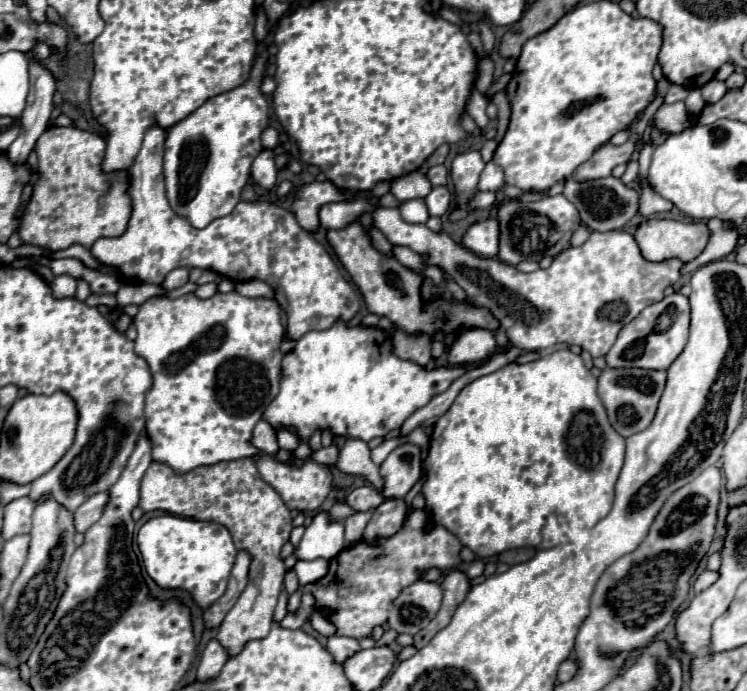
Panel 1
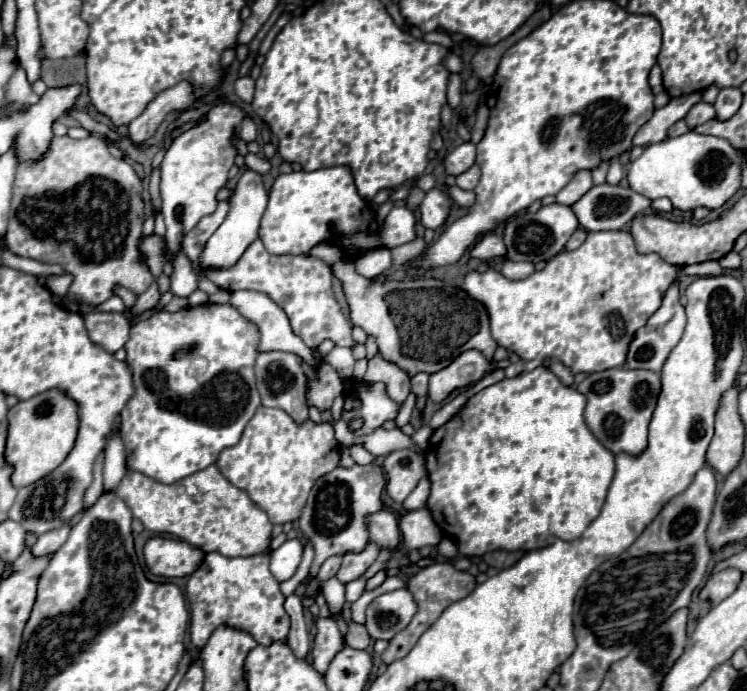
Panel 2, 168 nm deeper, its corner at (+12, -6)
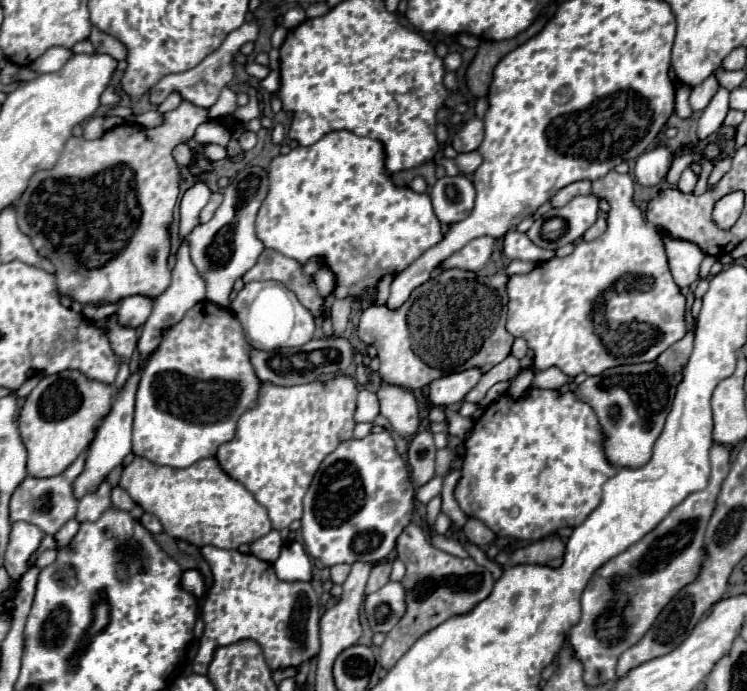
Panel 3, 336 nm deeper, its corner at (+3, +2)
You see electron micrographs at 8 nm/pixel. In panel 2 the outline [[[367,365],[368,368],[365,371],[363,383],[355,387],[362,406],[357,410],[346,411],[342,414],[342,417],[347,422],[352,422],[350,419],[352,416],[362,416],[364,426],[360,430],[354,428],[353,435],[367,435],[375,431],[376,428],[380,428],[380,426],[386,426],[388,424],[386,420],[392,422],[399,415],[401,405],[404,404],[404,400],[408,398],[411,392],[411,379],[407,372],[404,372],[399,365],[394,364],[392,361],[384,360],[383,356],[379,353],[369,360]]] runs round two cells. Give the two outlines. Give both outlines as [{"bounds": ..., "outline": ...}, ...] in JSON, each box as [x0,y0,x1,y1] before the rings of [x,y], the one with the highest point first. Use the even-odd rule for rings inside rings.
[{"bounds":[363,353,411,404],"outline":[[[379,353],[369,360],[367,365],[363,383],[367,385],[384,384],[389,398],[396,404],[404,404],[404,400],[411,392],[411,379],[407,372],[404,372],[399,365],[392,361],[384,360]]]},{"bounds":[342,383,401,435],"outline":[[[361,383],[355,387],[355,391],[362,406],[357,410],[346,411],[342,414],[347,422],[352,422],[350,419],[352,416],[362,416],[364,426],[360,430],[354,428],[353,435],[367,435],[380,426],[386,426],[388,424],[386,420],[392,422],[401,411],[401,405],[389,398],[382,383],[374,385]]]}]

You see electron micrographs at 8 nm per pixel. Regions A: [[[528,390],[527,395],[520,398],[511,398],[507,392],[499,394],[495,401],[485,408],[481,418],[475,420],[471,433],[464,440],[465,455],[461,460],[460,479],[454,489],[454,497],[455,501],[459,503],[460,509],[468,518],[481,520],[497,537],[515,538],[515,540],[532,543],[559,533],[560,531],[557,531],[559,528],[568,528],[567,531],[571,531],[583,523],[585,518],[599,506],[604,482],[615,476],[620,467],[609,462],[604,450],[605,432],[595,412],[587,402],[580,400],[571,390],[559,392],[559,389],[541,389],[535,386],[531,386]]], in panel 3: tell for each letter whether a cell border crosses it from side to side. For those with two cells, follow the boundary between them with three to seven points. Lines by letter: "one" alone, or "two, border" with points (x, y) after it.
A: one

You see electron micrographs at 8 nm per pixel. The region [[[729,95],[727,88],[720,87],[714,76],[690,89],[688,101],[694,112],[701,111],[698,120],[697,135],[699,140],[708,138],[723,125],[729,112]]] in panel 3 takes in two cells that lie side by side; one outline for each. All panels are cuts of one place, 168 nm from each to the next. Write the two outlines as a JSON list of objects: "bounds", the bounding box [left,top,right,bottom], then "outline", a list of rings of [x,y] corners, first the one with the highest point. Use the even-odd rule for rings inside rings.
[{"bounds":[688,76,720,112],"outline":[[[709,76],[705,81],[690,89],[688,101],[694,112],[703,111],[709,105],[709,101],[715,96],[720,87],[718,80],[714,76]]]},{"bounds":[697,87,729,140],"outline":[[[719,87],[709,105],[704,108],[700,114],[697,126],[697,135],[699,140],[708,138],[723,125],[723,121],[729,112],[729,95],[727,88]]]}]

